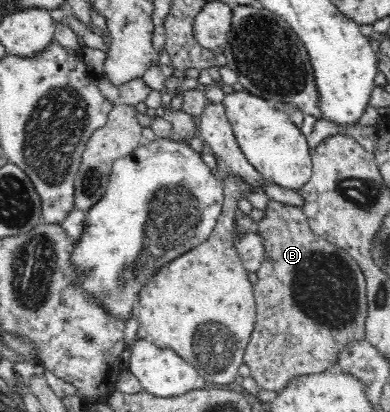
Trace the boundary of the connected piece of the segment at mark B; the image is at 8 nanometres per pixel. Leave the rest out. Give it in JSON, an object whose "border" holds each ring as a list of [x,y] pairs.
{"border":[[[270,200],[269,205],[265,208],[265,218],[256,223],[255,228],[263,238],[265,244],[265,258],[262,265],[256,270],[256,281],[253,283],[253,295],[255,296],[256,305],[256,324],[249,340],[249,345],[244,351],[244,360],[251,370],[251,376],[258,383],[261,389],[264,390],[280,390],[283,389],[293,378],[306,376],[324,372],[325,370],[338,370],[337,360],[339,354],[349,349],[356,341],[366,340],[365,324],[368,314],[367,305],[367,286],[366,279],[360,265],[352,256],[343,248],[328,242],[324,237],[318,236],[311,231],[308,219],[302,212],[300,207],[293,207],[287,204],[282,204]]]}

